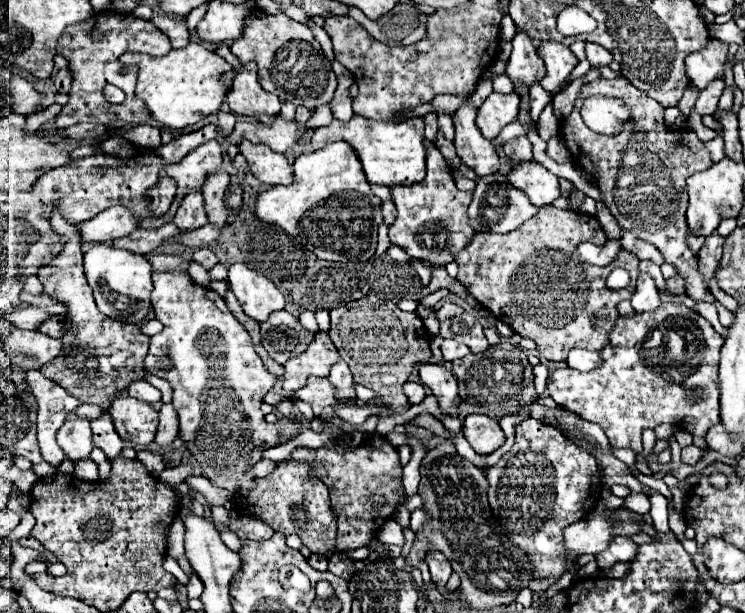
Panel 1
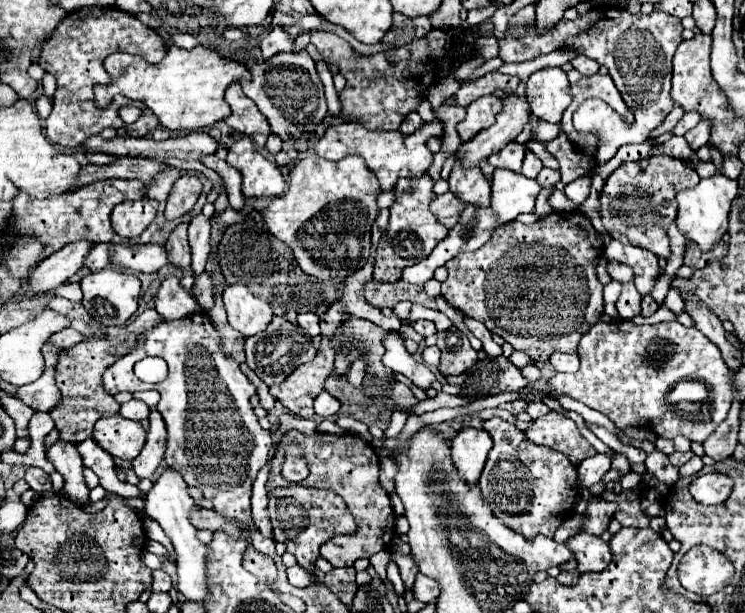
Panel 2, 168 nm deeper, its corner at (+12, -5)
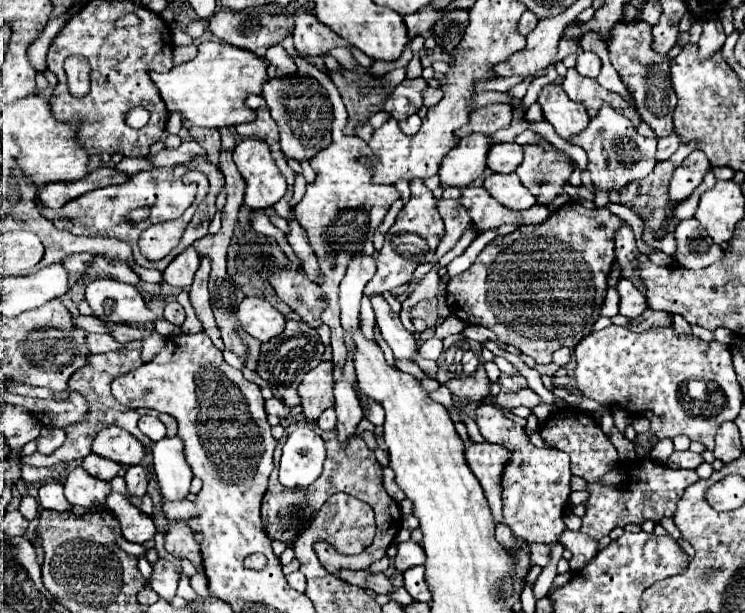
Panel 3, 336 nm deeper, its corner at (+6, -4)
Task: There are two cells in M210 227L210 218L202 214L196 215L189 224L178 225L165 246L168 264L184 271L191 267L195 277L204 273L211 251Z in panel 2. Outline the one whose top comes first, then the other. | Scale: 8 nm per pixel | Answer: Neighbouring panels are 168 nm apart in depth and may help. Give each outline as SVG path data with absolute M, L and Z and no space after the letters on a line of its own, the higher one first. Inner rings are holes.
M196 215L187 227L187 238L191 252L191 270L193 276L204 273L206 261L211 251L210 246L210 218L205 215Z
M181 223L170 234L170 238L166 243L166 250L168 254L168 264L188 271L191 267L191 252L187 238L188 224Z

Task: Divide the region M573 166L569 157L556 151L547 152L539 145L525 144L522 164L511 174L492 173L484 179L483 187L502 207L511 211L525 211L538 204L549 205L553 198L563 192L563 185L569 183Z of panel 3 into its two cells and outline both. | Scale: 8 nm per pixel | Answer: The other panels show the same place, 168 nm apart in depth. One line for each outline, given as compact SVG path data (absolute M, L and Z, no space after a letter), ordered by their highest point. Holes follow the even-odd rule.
M525 144L524 160L516 168L515 173L522 181L523 187L536 196L538 204L549 205L553 198L563 192L562 187L565 183L569 183L572 171L573 166L566 155L561 155L556 151L547 152L539 145Z
M515 172L492 173L483 182L483 187L490 196L502 204L502 207L509 208L511 211L529 210L537 204L536 196L523 187L522 181Z

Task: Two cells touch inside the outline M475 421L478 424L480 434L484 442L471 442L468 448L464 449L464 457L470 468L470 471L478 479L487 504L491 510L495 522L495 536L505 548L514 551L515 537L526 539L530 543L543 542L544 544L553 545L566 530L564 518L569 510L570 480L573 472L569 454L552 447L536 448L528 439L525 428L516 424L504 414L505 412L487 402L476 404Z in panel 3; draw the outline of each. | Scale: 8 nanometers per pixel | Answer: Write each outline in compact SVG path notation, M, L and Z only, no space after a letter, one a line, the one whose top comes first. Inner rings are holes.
M487 402L476 404L475 421L485 441L499 442L510 451L510 461L503 465L499 485L503 503L503 521L517 538L530 543L553 545L566 530L564 518L569 510L570 480L573 472L569 454L552 447L536 448L525 428L516 424L505 412Z
M471 442L464 449L464 457L470 471L478 479L495 522L495 536L505 548L514 551L515 535L503 521L503 503L500 477L503 465L510 461L510 451L499 442Z

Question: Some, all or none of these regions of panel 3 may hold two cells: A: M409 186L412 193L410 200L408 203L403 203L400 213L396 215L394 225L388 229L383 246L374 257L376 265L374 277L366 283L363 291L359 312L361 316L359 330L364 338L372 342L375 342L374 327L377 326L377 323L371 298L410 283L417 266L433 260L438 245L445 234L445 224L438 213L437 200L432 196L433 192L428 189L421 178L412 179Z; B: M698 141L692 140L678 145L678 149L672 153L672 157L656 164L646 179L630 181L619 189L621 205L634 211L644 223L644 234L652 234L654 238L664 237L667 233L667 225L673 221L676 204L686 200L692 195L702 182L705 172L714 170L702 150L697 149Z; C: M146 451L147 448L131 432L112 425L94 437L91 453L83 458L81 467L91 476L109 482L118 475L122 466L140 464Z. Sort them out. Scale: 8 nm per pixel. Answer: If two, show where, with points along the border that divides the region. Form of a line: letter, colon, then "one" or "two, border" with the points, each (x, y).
A: one
B: two, border (696, 149), (679, 164), (669, 181), (668, 195), (676, 203)
C: two, border (91, 453), (97, 453), (106, 458), (113, 459), (122, 465)

